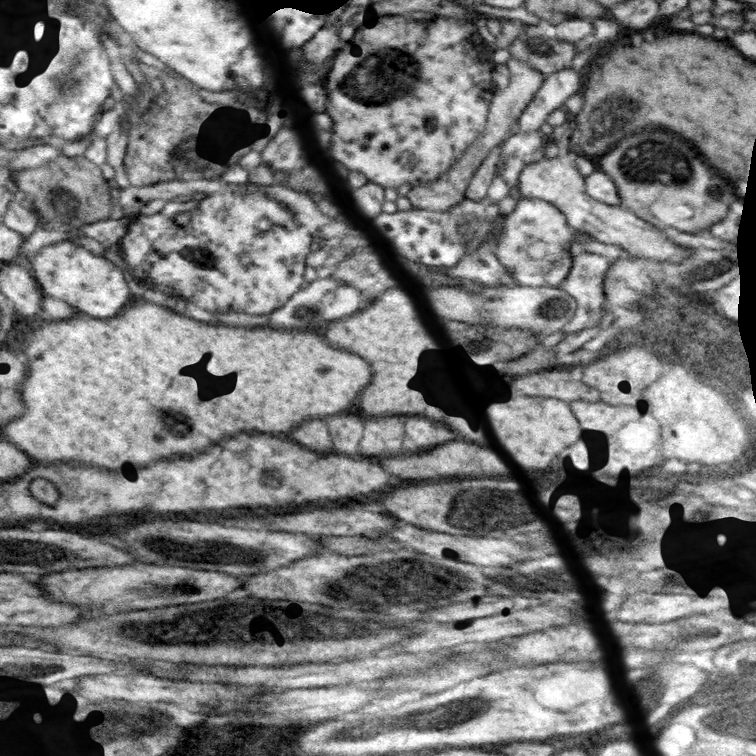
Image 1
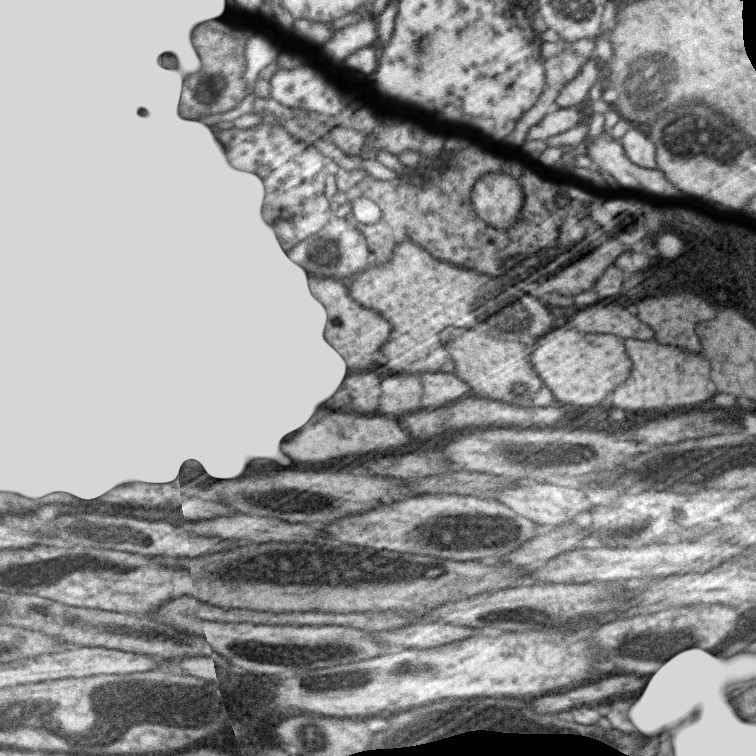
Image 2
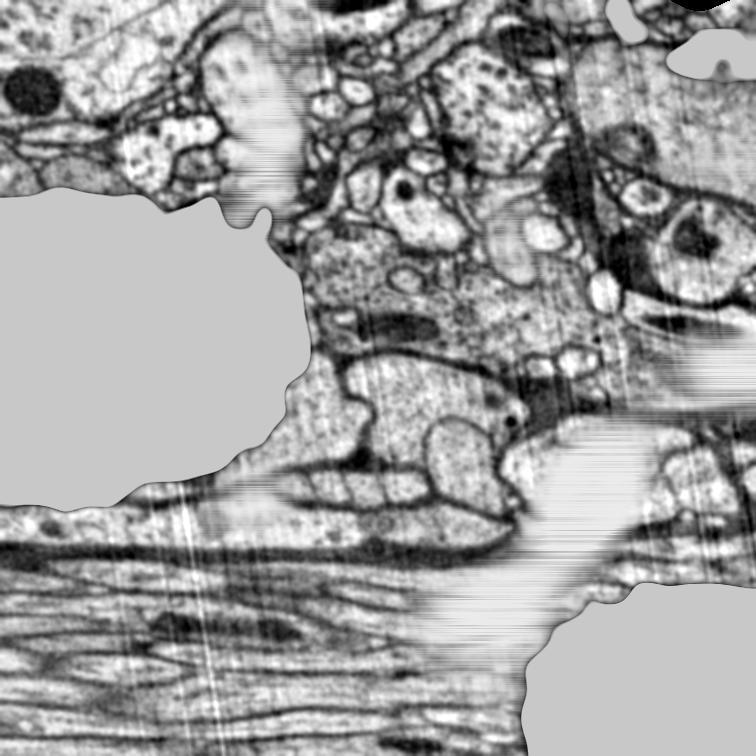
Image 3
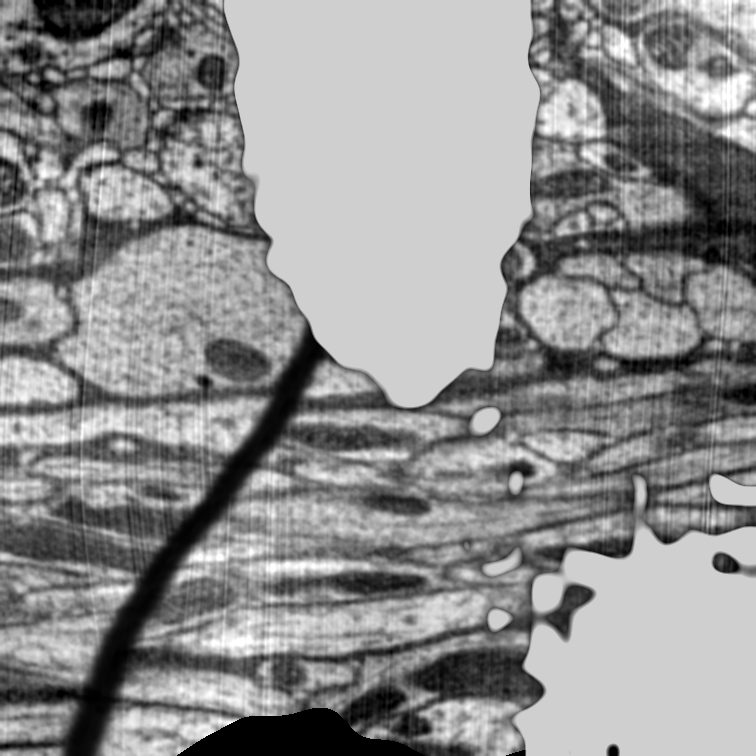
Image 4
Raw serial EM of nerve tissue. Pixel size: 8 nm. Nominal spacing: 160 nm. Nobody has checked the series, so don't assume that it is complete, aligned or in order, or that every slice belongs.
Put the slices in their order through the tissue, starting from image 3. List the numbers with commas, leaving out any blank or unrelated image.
3, 4, 2, 1

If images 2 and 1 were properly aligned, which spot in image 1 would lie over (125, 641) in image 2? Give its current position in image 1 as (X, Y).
(99, 665)

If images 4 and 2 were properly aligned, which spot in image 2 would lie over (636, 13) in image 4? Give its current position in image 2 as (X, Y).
(655, 115)

